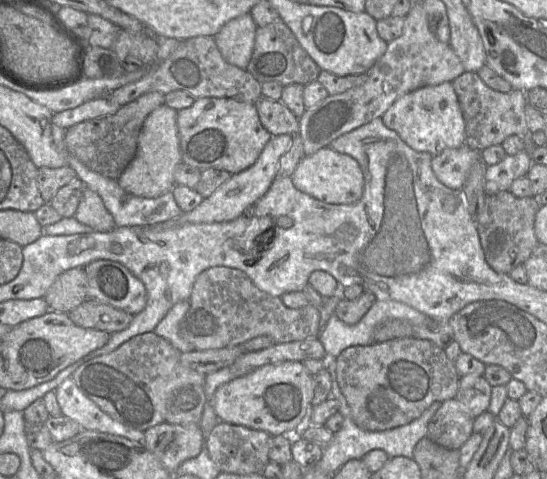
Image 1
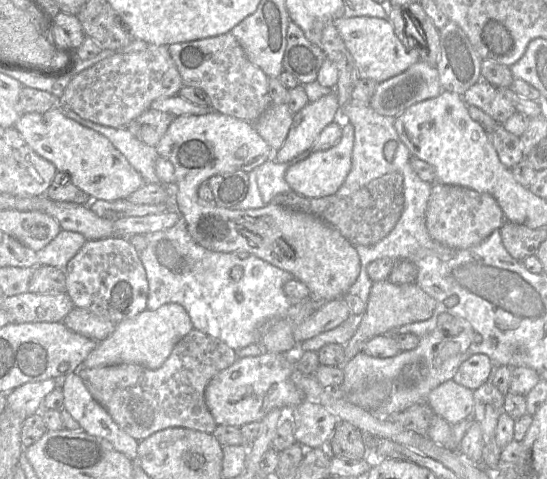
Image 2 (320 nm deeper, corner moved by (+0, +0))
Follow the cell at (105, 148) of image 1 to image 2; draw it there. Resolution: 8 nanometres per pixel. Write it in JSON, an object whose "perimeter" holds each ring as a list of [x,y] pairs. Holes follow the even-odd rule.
{"perimeter":[[[148,109],[132,120],[126,128],[141,142],[156,147],[174,118],[170,113]]]}

